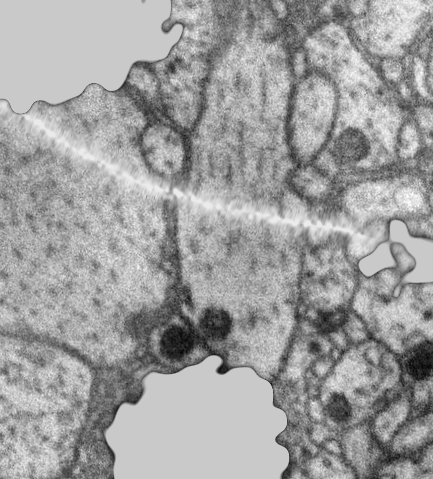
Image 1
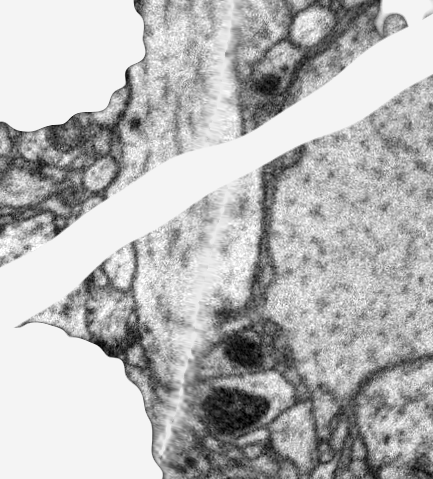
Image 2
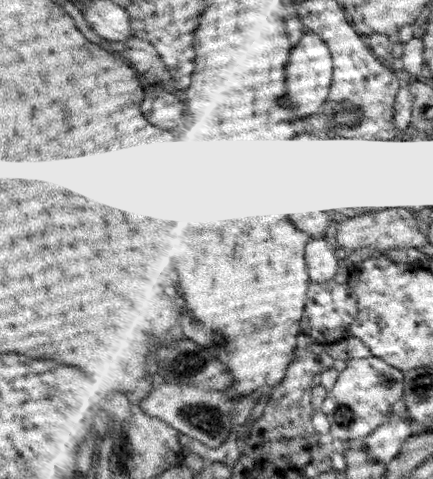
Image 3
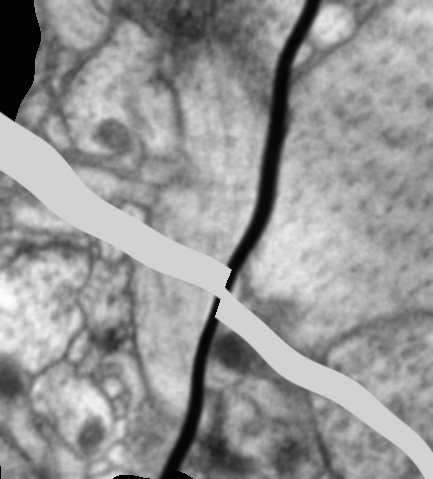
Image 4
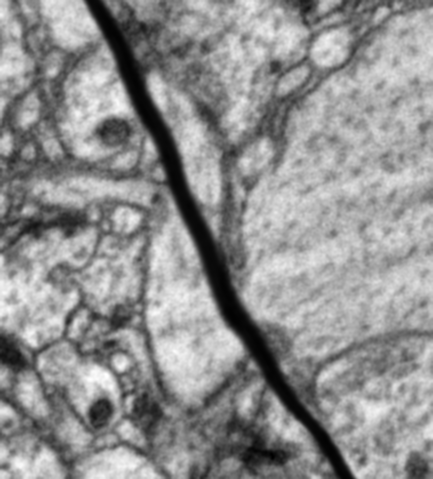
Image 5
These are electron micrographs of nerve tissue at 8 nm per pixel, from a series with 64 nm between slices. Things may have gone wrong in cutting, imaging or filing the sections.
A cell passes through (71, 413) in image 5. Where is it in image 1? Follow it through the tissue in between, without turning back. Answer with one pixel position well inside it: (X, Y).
(359, 448)

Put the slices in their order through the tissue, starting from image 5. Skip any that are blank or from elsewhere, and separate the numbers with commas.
5, 4, 1, 3, 2

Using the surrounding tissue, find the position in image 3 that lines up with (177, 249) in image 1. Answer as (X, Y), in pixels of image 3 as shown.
(178, 279)

